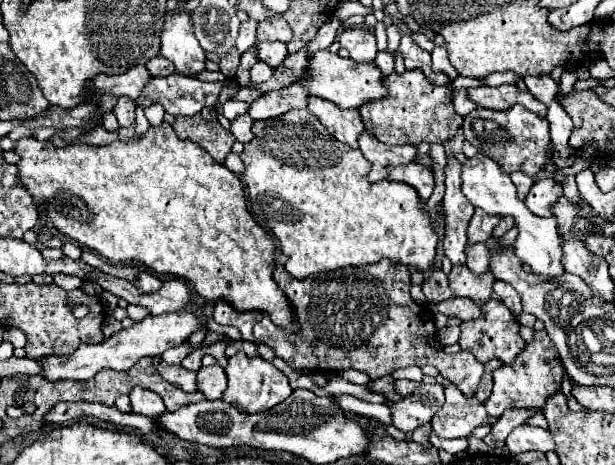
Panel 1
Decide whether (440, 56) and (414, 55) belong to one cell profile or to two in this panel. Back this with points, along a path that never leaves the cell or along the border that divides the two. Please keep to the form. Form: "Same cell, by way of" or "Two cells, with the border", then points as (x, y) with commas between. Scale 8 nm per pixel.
Two cells, with the border (431, 54), (433, 71), (435, 73), (444, 73), (445, 75), (447, 75), (447, 77), (449, 77), (450, 85)

